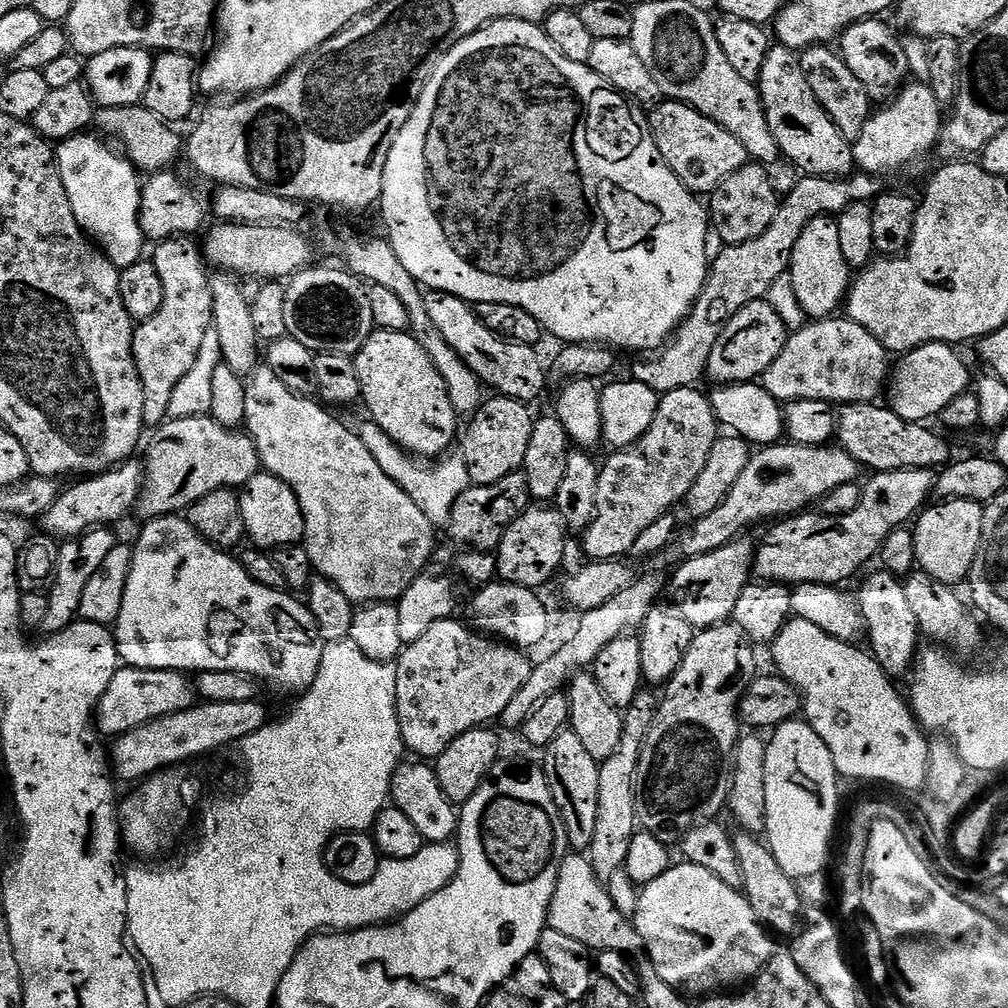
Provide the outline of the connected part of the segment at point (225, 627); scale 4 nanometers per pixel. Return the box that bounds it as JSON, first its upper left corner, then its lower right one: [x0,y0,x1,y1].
[114,515,325,694]

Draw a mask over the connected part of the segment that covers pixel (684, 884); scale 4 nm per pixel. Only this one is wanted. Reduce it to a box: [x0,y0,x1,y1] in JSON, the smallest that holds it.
[634,862,774,998]

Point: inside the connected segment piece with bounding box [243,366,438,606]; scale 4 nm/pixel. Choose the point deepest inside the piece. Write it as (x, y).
(363, 533)

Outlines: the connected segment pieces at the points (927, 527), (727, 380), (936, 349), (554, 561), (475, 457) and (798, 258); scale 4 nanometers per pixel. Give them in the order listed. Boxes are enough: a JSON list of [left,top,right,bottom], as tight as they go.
[[914,499,984,586],[706,299,790,385],[886,343,972,423],[495,506,570,590],[462,394,534,485],[790,216,854,320]]

